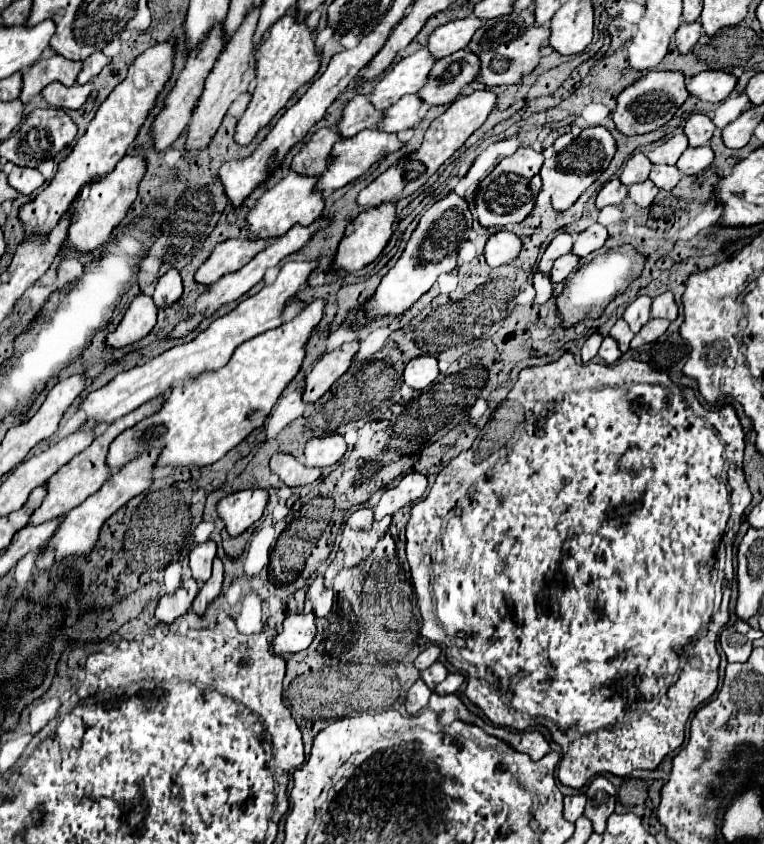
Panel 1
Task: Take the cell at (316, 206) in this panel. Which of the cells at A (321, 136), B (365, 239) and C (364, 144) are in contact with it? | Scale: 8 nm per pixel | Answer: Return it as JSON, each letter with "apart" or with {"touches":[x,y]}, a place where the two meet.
{"A":{"touches":[302,174]},"B":"apart","C":{"touches":[316,188]}}

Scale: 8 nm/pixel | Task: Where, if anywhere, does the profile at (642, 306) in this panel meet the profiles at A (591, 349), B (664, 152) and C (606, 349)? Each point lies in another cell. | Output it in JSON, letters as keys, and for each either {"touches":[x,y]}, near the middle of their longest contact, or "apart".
{"A":"apart","B":"apart","C":"apart"}

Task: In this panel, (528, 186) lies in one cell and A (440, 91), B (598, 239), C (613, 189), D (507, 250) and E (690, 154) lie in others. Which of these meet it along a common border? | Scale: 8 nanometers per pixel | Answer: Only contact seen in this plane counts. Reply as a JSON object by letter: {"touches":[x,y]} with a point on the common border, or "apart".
{"A":"apart","B":"apart","C":"apart","D":{"touches":[500,228]},"E":"apart"}

